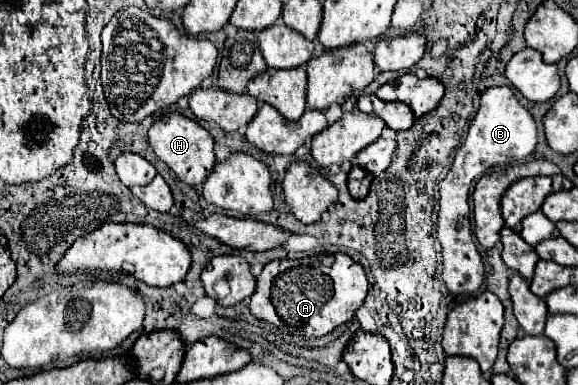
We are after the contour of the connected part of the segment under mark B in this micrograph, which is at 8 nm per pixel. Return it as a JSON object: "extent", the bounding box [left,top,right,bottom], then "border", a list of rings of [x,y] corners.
{"extent":[438,86,536,296],"border":[[[500,86],[500,88],[488,88],[482,98],[480,98],[480,108],[468,128],[468,136],[464,140],[464,144],[458,148],[452,168],[446,174],[446,178],[440,182],[440,210],[438,210],[438,240],[442,244],[442,280],[446,282],[446,288],[450,294],[460,296],[460,294],[476,294],[484,282],[484,262],[480,252],[476,250],[476,244],[472,242],[472,230],[470,230],[470,206],[468,206],[468,194],[470,194],[470,186],[472,180],[480,178],[482,174],[486,174],[488,168],[496,166],[496,164],[508,164],[508,162],[518,162],[522,158],[526,158],[536,146],[536,122],[530,116],[530,112],[518,102],[518,98],[514,96],[514,92],[508,86]]]}

